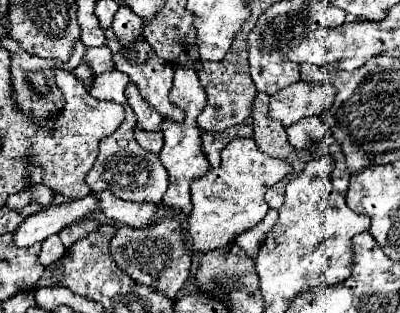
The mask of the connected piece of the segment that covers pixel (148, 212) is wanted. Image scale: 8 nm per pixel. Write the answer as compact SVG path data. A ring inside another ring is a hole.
M99 191L93 195L95 195L95 199L99 199L101 211L105 213L105 217L117 225L129 225L129 227L139 229L139 227L151 225L155 219L155 211L157 211L155 203L123 201L119 197L111 195L109 191Z

